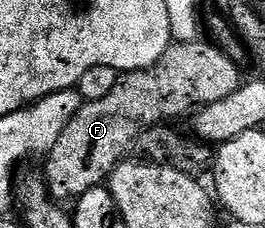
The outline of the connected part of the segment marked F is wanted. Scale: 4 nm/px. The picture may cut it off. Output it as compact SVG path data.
M194 41L191 43L172 42L167 53L159 57L155 65L138 71L126 71L118 74L115 89L107 93L107 97L99 97L99 101L82 102L79 113L71 117L67 129L59 133L59 141L55 141L53 148L47 152L44 160L45 171L43 178L54 200L76 200L87 189L102 186L108 180L117 164L126 158L125 150L136 144L137 136L143 134L149 127L168 124L177 121L180 115L188 116L202 107L211 105L215 101L223 101L223 97L231 97L235 89L239 89L243 82L242 68L228 53L212 42Z

